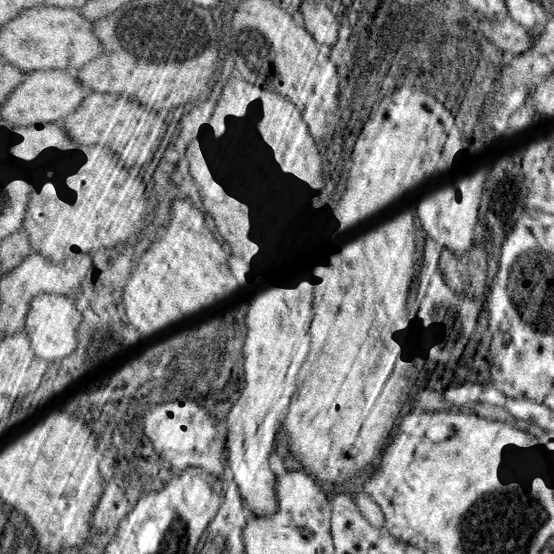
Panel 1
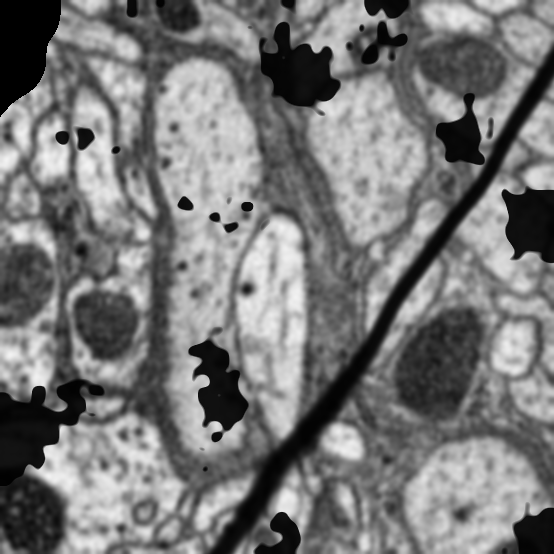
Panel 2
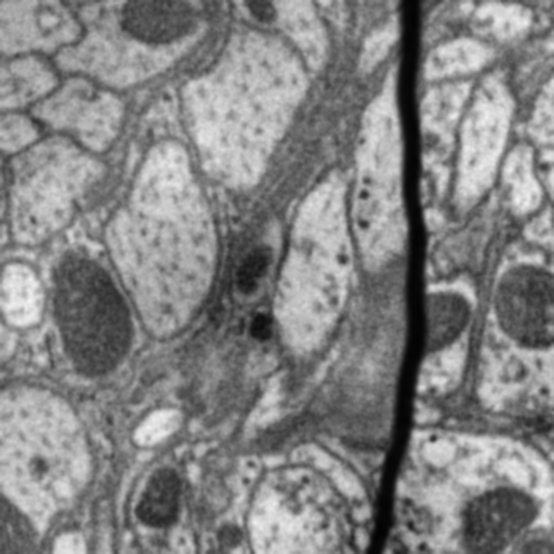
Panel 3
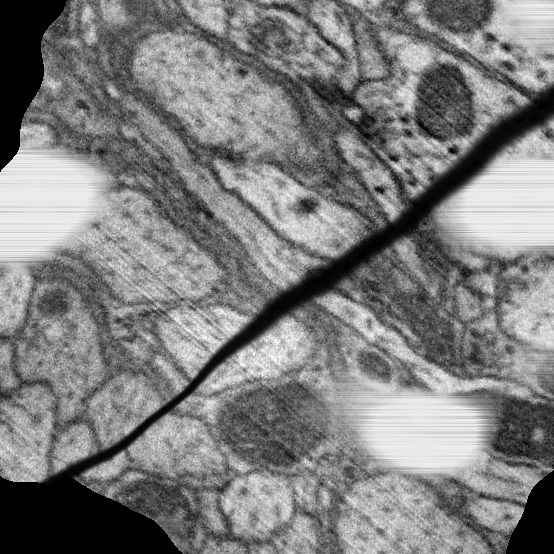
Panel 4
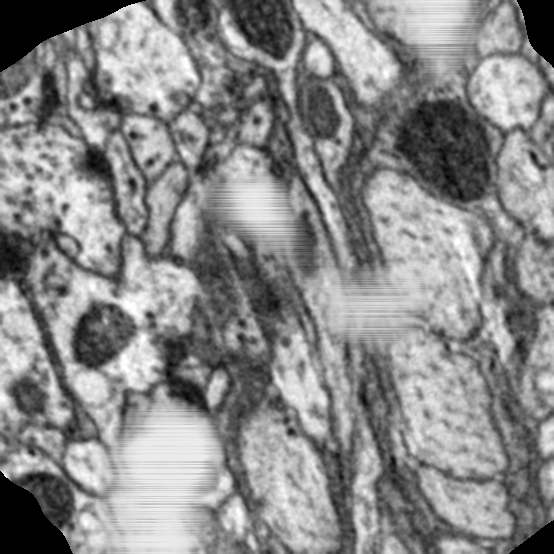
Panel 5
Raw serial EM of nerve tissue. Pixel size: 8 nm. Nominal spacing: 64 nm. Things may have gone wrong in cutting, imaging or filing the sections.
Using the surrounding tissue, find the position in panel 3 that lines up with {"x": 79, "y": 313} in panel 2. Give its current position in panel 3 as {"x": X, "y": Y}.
{"x": 458, "y": 323}

